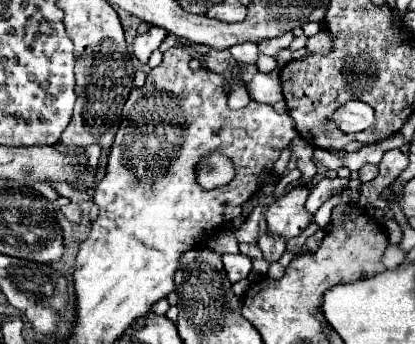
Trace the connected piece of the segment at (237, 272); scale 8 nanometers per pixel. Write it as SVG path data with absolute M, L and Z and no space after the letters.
M222 255L222 263L224 263L224 269L226 269L226 275L232 283L240 281L240 279L246 279L250 269L252 269L252 263L246 255Z

